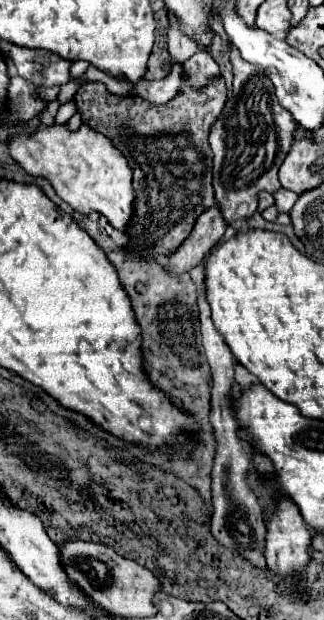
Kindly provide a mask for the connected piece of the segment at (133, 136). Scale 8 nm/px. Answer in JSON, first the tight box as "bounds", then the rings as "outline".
{"bounds":[74,79,226,259],"outline":[[[214,79],[206,89],[196,91],[190,85],[182,85],[182,93],[168,101],[166,105],[150,105],[140,97],[116,97],[106,91],[104,83],[84,83],[74,95],[76,109],[82,115],[82,123],[106,135],[114,147],[126,157],[132,173],[134,173],[134,219],[130,223],[128,239],[132,249],[128,249],[130,257],[146,259],[148,255],[164,255],[170,249],[176,249],[192,231],[196,219],[212,207],[214,189],[212,189],[212,151],[206,143],[210,127],[218,119],[224,103],[226,103],[226,85],[224,79]]]}

